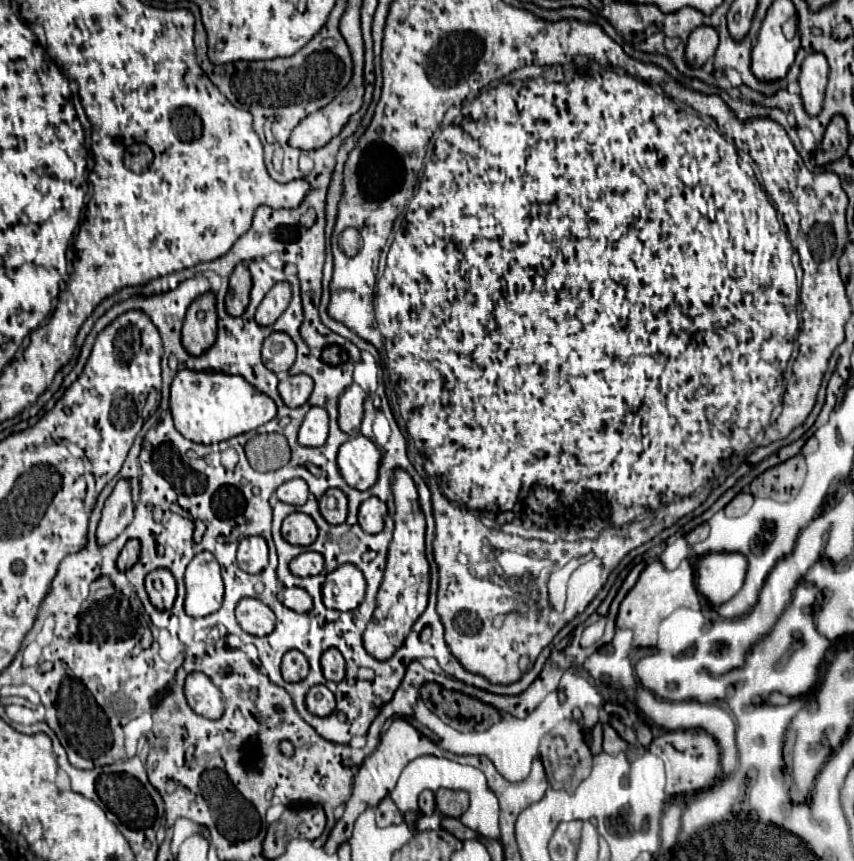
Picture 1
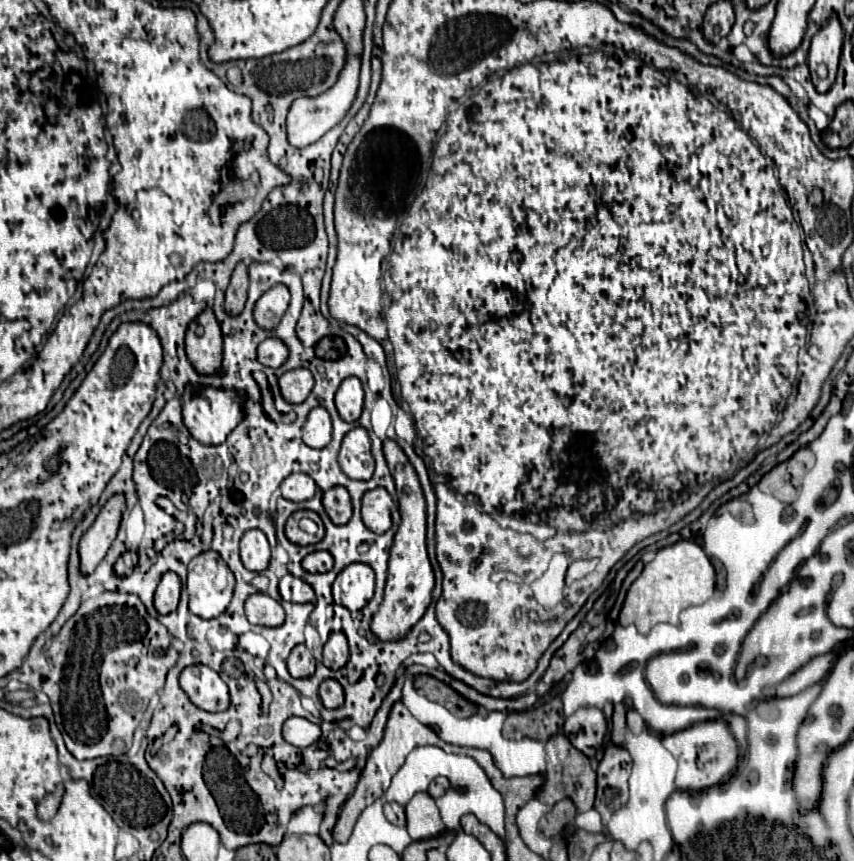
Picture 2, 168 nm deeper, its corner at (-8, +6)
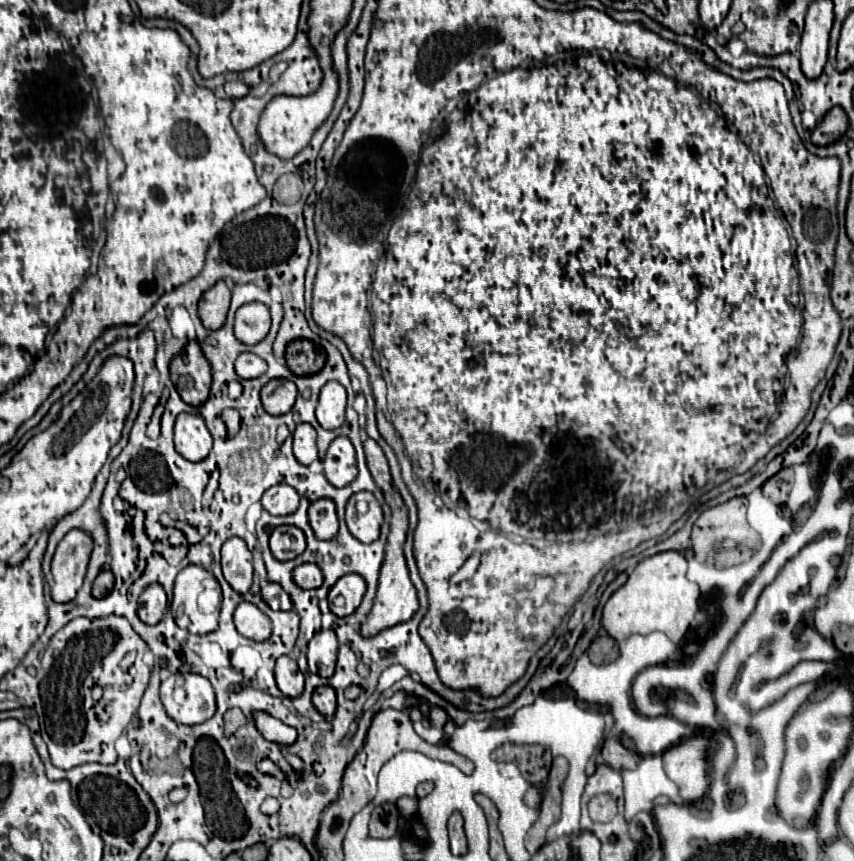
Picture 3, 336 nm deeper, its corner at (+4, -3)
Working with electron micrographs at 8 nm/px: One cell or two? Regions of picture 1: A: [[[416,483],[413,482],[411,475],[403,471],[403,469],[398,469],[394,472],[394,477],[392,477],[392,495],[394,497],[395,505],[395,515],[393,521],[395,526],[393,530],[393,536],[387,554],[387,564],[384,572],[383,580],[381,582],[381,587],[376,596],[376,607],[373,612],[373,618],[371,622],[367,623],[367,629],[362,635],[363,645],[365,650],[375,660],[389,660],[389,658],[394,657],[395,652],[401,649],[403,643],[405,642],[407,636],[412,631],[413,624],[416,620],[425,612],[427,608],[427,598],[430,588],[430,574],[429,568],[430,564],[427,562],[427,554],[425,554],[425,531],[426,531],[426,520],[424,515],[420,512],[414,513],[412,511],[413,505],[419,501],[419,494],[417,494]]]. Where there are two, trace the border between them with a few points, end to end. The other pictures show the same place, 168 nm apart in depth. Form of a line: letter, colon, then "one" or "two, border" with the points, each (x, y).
A: one

